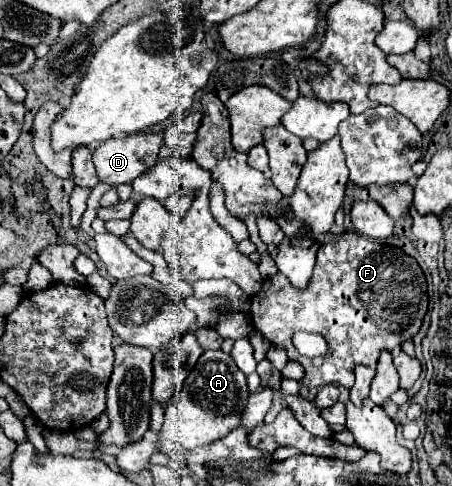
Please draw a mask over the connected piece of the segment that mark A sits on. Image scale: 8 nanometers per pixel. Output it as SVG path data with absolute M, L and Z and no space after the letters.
M205 351L185 383L177 389L173 399L165 409L163 429L169 437L181 443L185 449L193 451L197 447L211 445L213 441L225 437L241 423L241 409L245 409L245 397L249 397L247 375L237 369L231 355L225 351Z

